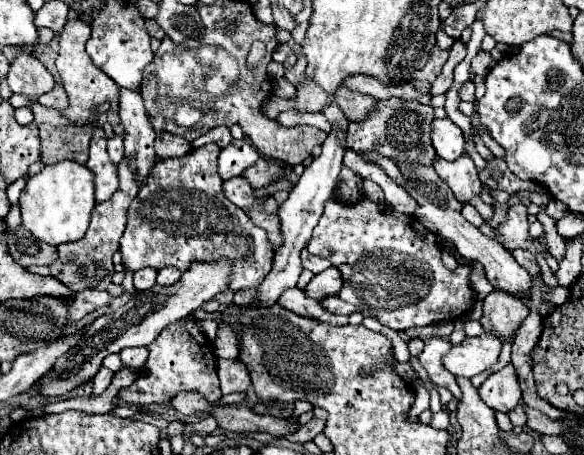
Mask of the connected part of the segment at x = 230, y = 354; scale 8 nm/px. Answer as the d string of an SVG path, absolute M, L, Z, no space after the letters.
M220 322L214 346L216 346L216 356L218 358L234 360L240 354L240 336L238 336L238 332L230 324Z

